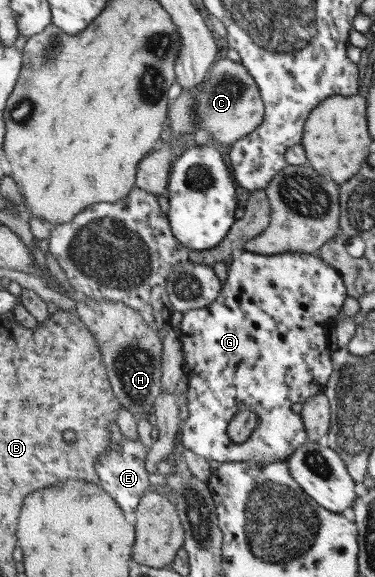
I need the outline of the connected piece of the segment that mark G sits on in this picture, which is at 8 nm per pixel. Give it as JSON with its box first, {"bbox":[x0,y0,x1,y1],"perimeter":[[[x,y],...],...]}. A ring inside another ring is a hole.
{"bbox":[180,250,348,467],"perimeter":[[[248,250],[236,253],[229,261],[227,279],[216,302],[210,306],[183,313],[181,339],[183,340],[186,358],[184,370],[189,380],[189,389],[186,392],[186,405],[189,409],[189,416],[187,420],[181,423],[180,436],[180,442],[184,449],[196,452],[199,456],[204,456],[204,458],[220,462],[221,464],[254,463],[258,467],[262,467],[279,461],[286,461],[298,448],[304,446],[308,442],[309,436],[299,407],[306,400],[326,392],[334,368],[332,361],[334,353],[328,346],[328,332],[334,326],[334,318],[340,314],[340,310],[342,310],[342,306],[346,302],[346,296],[348,296],[348,289],[342,273],[334,265],[324,261],[318,253],[290,251],[272,255],[250,252]],[[244,410],[258,413],[260,415],[260,424],[258,424],[258,428],[254,430],[254,434],[246,442],[236,444],[236,442],[232,442],[231,436],[228,434],[228,425],[236,417],[236,414]]]}

